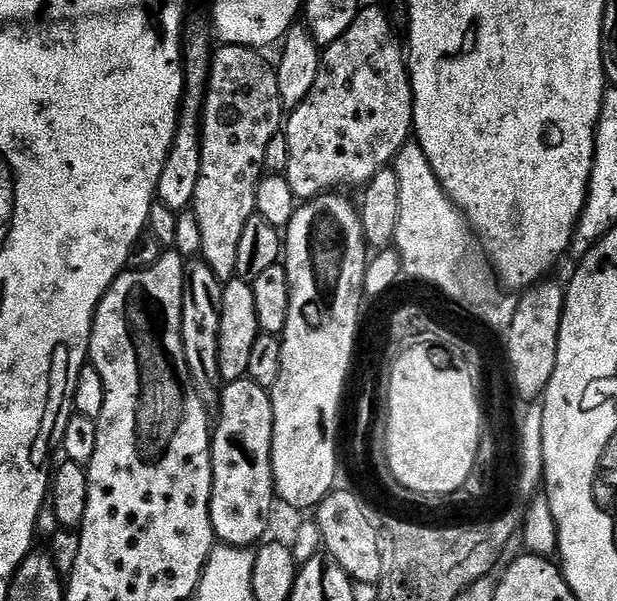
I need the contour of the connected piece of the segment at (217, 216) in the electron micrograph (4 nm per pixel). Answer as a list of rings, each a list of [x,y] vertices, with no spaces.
[[[221,45],[213,53],[204,91],[204,112],[200,120],[202,172],[190,209],[197,214],[202,234],[199,257],[219,282],[236,277],[238,244],[248,221],[257,217],[256,193],[270,140],[281,133],[286,111],[278,92],[273,63],[251,46]]]

